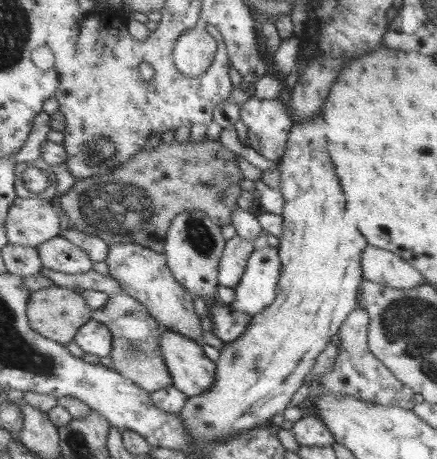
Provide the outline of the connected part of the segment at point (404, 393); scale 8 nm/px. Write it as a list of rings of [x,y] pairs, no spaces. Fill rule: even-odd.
[[[360,304],[349,314],[345,324],[339,330],[338,338],[340,338],[341,346],[333,370],[325,375],[313,377],[308,388],[308,395],[298,406],[303,411],[302,416],[314,415],[319,418],[319,414],[315,412],[313,406],[324,391],[332,391],[344,396],[355,396],[384,406],[401,406],[405,409],[413,409],[417,405],[416,400],[414,400],[416,393],[405,382],[402,382],[371,350],[369,343],[370,321],[368,311]]]

